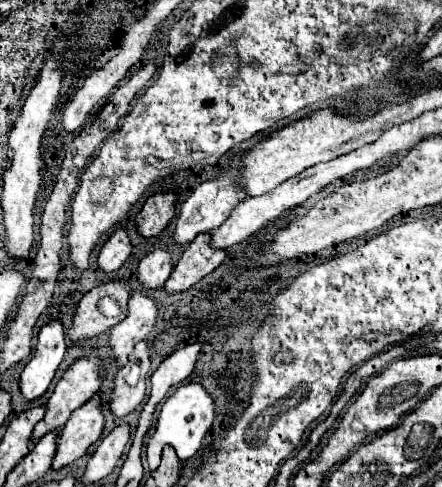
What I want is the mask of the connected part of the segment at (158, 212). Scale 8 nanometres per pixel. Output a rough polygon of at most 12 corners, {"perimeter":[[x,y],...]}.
{"perimeter":[[174,192],[150,196],[134,218],[138,234],[158,236],[174,218]]}

